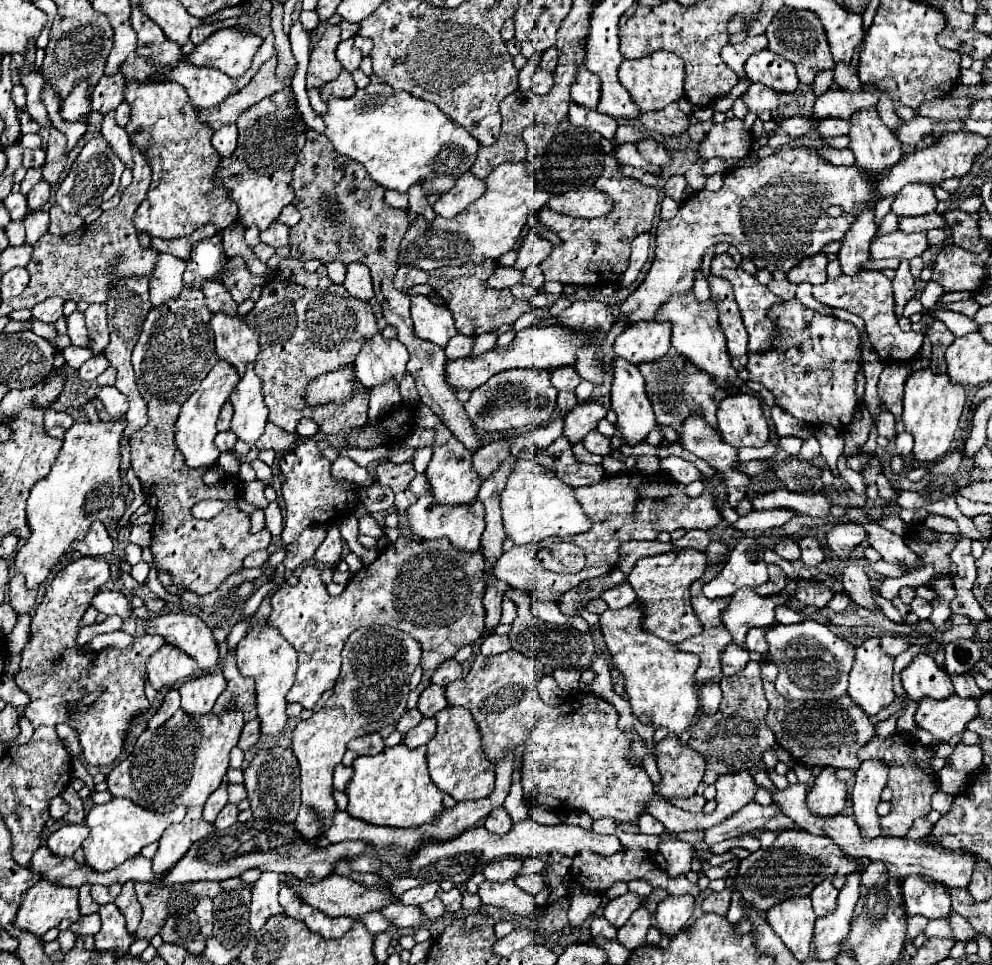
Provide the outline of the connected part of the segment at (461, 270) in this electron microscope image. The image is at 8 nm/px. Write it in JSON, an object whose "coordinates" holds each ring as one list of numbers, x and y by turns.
{"coordinates":[[486,259,480,265,468,263,468,265,462,265,462,267,442,267,442,269,436,269,436,271,422,271,418,267,402,265,398,269,396,277,394,277,394,287,404,291,404,293,406,293,406,289,410,289,414,285,420,285,420,283,426,283,426,285,434,287,436,293,450,307,450,311,454,315,454,321,456,321,456,329,462,335,478,337,478,335,484,335,484,333,492,333,502,325,512,325,518,317,532,311,530,303,526,299,512,297,510,289,492,289,492,287,486,285,488,277,494,271,494,265,496,265,496,261,492,261,492,259]]}

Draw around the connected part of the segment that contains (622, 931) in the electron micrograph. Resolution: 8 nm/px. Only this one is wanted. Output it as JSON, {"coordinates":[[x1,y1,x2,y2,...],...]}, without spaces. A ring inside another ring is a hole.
{"coordinates":[[640,907,632,913,632,917,626,921,624,927,618,929,618,943,626,949,636,949,646,943,646,931,652,925,652,915,646,907]]}

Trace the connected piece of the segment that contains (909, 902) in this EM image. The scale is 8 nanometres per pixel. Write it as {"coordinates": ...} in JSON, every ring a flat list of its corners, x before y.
{"coordinates":[[910,875,902,881,902,895,908,915,924,915,928,919,944,919,950,909,948,889,922,875]]}

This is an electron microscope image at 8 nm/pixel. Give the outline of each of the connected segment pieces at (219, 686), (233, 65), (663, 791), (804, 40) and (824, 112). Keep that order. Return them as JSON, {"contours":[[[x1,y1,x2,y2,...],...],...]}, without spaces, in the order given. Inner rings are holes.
{"contours":[[[222,671,188,679,180,685,182,709,188,711,190,715,208,713,212,711,216,697,220,697,224,689,226,689,226,677,222,675]],[[224,27,210,35,190,57,194,65,216,67,228,77,242,77,262,45,262,37,254,31,244,31,238,27]],[[664,737,658,741,658,771,660,783,654,793,670,797,690,797,702,781,706,761,688,745,680,745,678,737]],[[782,11,782,13,778,13,772,19,772,23,768,25,766,35,770,41,768,49,776,55,782,55,784,59,790,59,796,65,798,79,802,83,812,83,818,71,834,67,822,23,820,23,818,15,812,11]],[[830,89,828,93,820,95,814,103,814,117,838,117,838,119,850,119,852,113,858,109,876,107,880,101,880,95,872,93,850,93,844,89]]]}

